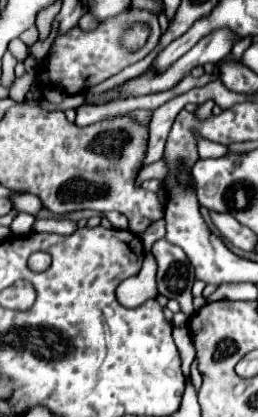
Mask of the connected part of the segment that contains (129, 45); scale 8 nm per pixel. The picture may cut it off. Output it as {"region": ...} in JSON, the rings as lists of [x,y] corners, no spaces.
{"region":[[[138,23],[126,30],[126,34],[122,38],[122,48],[128,52],[140,50],[146,44],[148,36],[150,36],[150,28],[144,23]]]}

